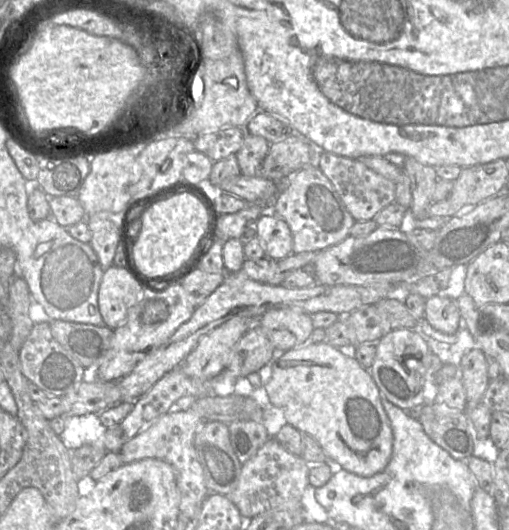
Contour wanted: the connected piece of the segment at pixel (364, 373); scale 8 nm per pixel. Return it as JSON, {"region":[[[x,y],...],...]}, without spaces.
{"region":[[[326,342],[303,344],[278,353],[271,365],[272,376],[264,386],[270,402],[283,411],[287,424],[311,436],[320,445],[333,463],[333,473],[336,469],[344,469],[370,477],[387,466],[393,450],[393,432],[381,402],[381,392],[370,371],[364,369],[350,351]]]}

